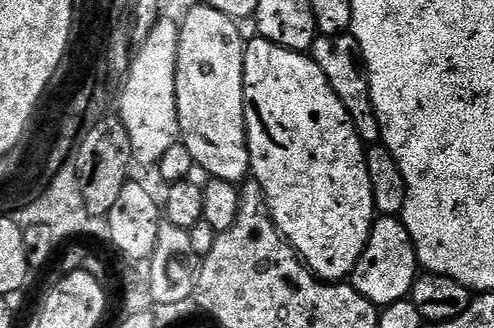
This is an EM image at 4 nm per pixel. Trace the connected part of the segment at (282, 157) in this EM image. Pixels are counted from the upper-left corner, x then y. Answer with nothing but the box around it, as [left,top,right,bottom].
[243,38,377,282]

